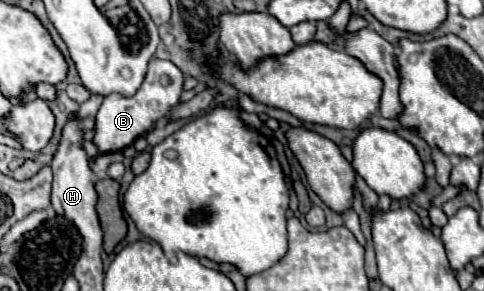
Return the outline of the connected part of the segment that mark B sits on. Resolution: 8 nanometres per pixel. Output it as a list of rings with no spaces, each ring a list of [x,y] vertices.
[[[150,59],[144,83],[132,97],[126,97],[120,93],[110,93],[104,97],[104,101],[96,113],[94,139],[92,139],[94,145],[98,147],[98,151],[100,153],[122,151],[122,149],[130,147],[140,135],[148,133],[158,119],[166,117],[170,113],[170,109],[174,105],[178,105],[180,93],[182,93],[182,83],[184,83],[184,75],[174,63]]]

